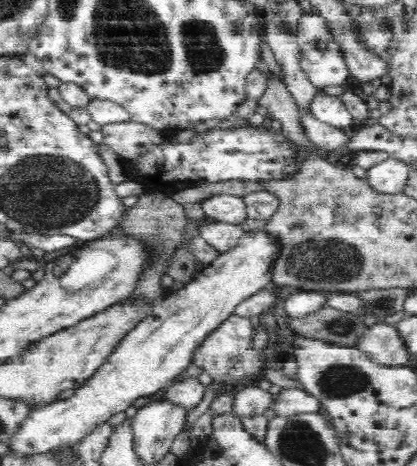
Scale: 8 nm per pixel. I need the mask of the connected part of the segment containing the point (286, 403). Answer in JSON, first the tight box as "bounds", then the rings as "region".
{"bounds":[271,384,322,416],"region":[[[297,384],[283,389],[271,407],[279,416],[295,416],[296,414],[316,414],[322,412],[321,403],[313,394]]]}

